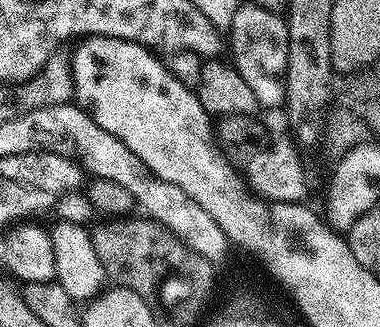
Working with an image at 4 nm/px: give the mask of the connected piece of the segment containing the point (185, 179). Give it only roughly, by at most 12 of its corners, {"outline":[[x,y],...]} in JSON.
{"outline":[[90,35],[77,104],[227,238],[256,211],[211,114],[161,56]]}

